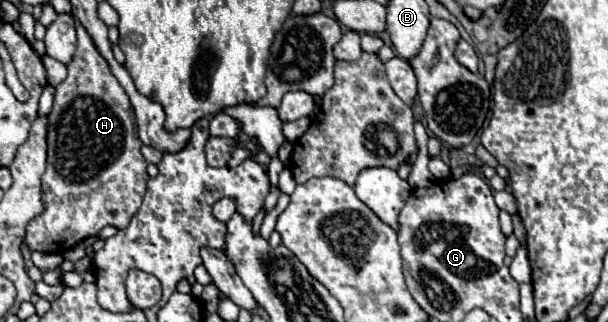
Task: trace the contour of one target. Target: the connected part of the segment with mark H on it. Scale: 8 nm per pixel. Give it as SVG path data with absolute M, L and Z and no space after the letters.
M81 24L77 28L77 50L73 60L67 64L67 78L57 86L55 104L49 112L49 156L47 170L43 174L43 212L35 216L27 228L23 242L29 250L45 252L45 254L65 254L79 242L89 236L101 232L103 226L113 224L117 228L125 228L131 216L141 206L145 184L147 184L147 162L141 156L141 140L135 128L135 114L125 90L119 86L115 76L109 70L109 64L97 52L93 40L85 32Z

